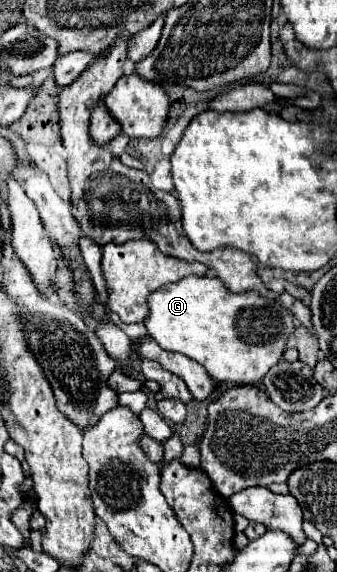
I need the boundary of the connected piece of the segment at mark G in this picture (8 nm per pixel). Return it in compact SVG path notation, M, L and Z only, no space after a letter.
M186 276L180 282L166 284L148 296L148 316L144 326L148 334L168 352L178 352L196 360L206 368L210 378L218 384L236 382L236 384L256 384L266 376L266 372L282 360L284 344L294 328L292 316L282 308L282 304L266 302L266 298L250 294L232 294L222 286L214 276Z

